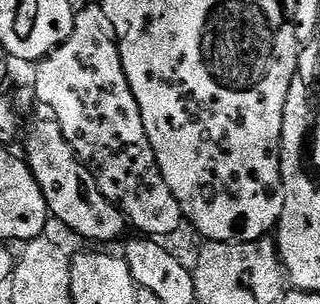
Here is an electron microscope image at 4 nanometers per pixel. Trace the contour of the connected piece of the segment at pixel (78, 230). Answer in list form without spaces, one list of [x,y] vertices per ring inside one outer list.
[[[53,118],[38,119],[26,135],[24,158],[30,171],[44,193],[47,212],[54,215],[74,235],[82,239],[91,239],[91,244],[106,245],[128,231],[126,218],[100,193],[94,175],[77,159],[76,153],[69,147],[64,133]]]

